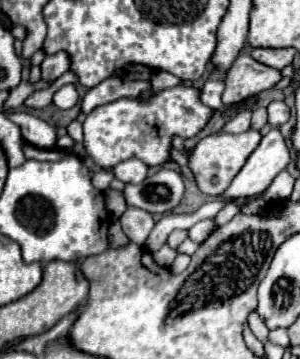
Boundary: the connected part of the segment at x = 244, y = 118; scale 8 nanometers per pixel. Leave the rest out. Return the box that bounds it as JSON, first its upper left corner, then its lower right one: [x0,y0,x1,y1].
[223,108,251,134]

